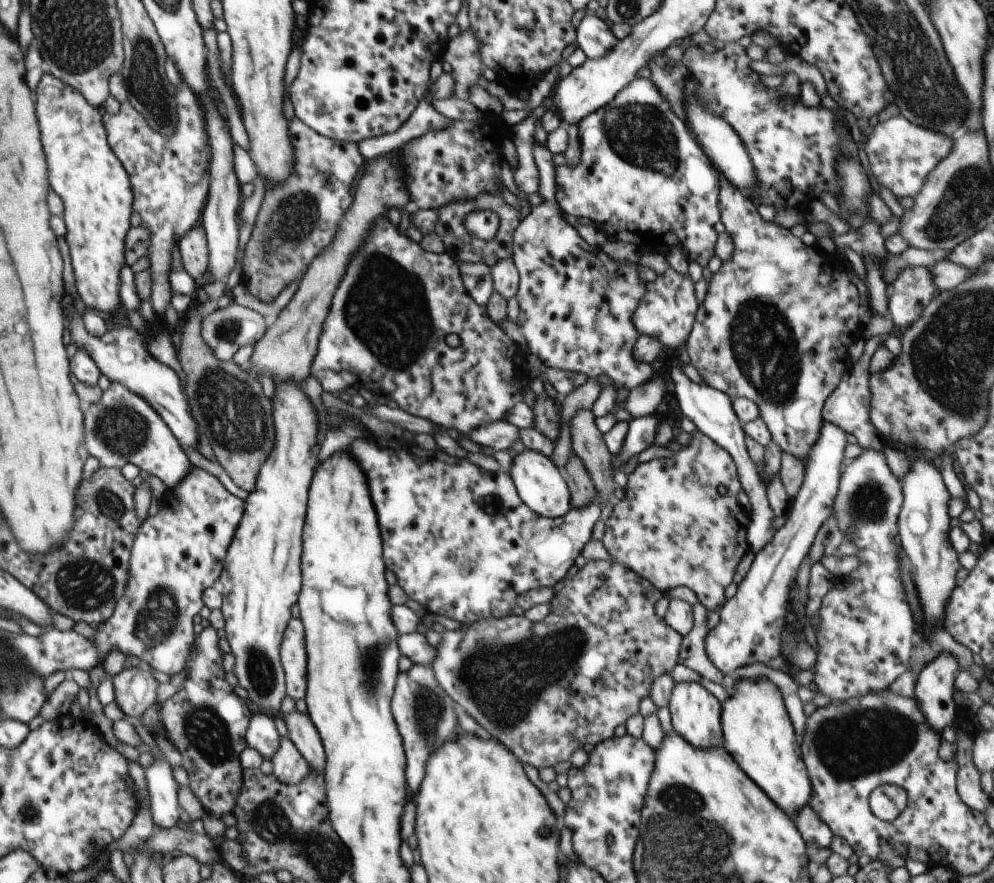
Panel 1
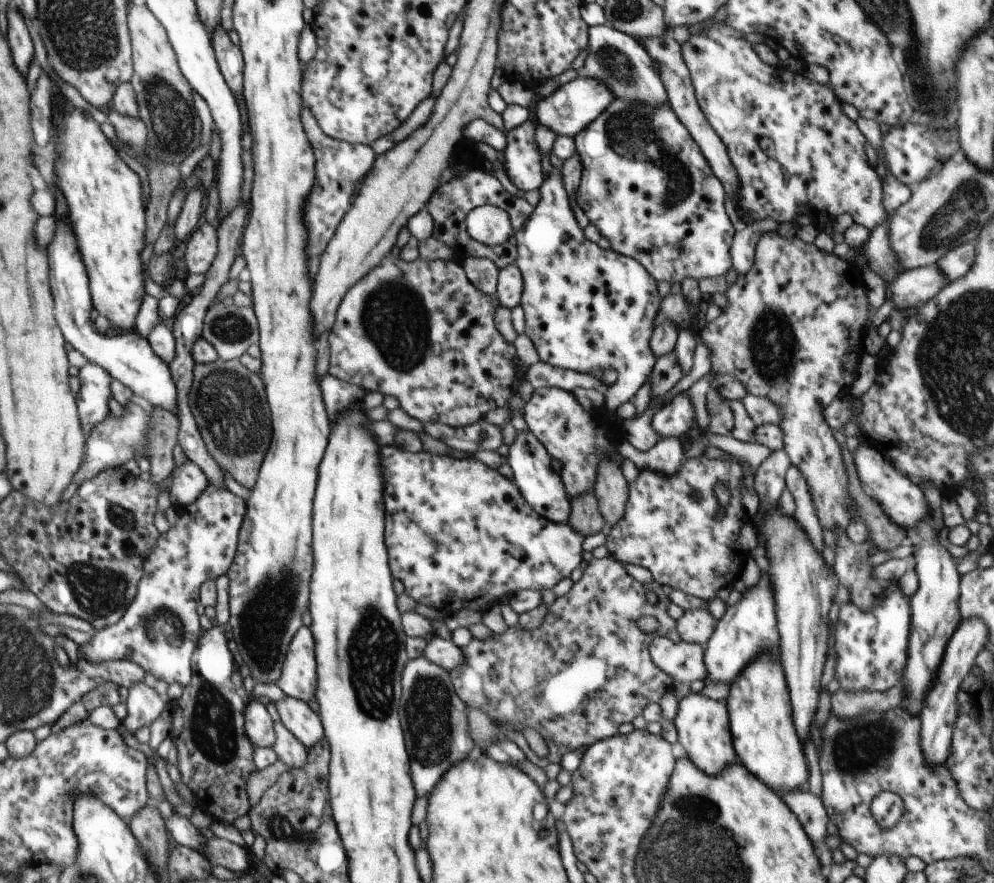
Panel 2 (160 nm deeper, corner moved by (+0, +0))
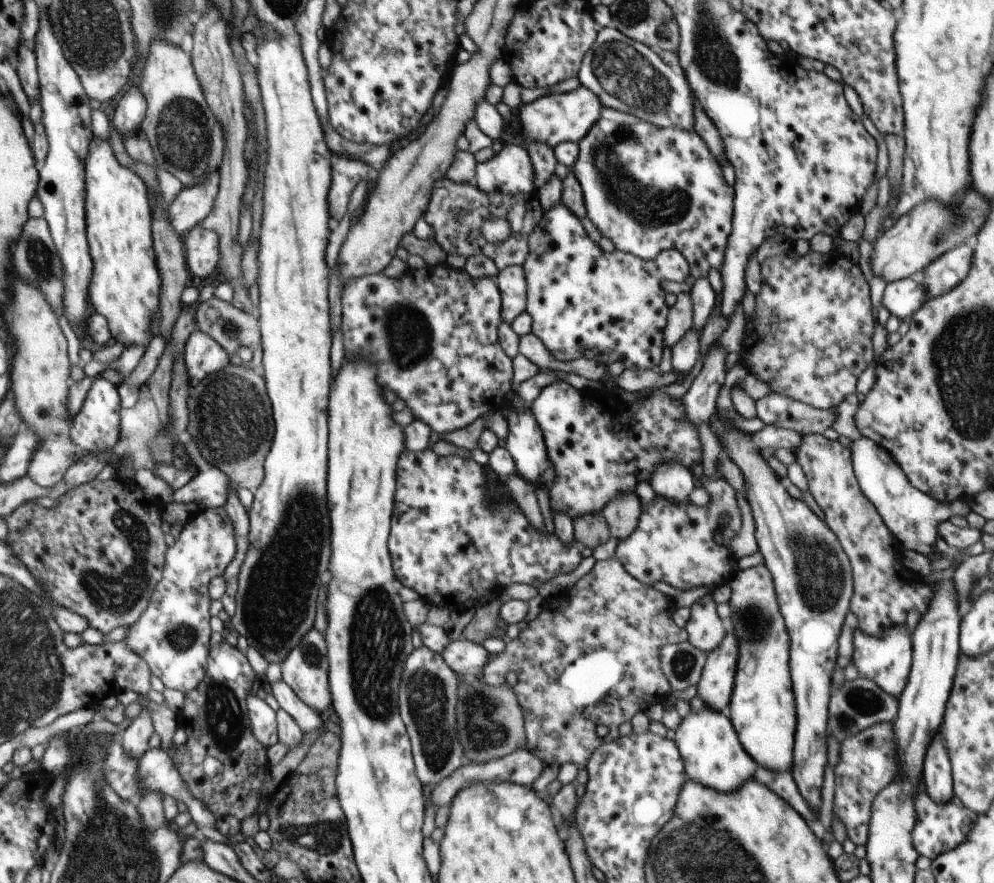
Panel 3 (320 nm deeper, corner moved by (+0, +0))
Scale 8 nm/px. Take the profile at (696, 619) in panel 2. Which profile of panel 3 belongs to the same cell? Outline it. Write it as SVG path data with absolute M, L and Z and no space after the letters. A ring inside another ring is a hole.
M703 596L691 606L690 619L685 626L690 644L706 654L716 650L728 633L728 624L718 617L716 606L712 596Z

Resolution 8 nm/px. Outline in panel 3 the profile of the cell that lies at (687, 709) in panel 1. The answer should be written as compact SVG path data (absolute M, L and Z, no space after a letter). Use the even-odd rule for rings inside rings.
M705 706L698 713L690 712L681 719L674 742L682 755L687 778L719 793L737 791L753 778L758 765L744 750L730 719L710 707Z

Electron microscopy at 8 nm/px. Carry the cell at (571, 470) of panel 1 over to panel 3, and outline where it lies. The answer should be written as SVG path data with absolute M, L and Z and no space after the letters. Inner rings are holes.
M588 513L573 520L576 543L594 550L610 540L610 529L602 514Z

